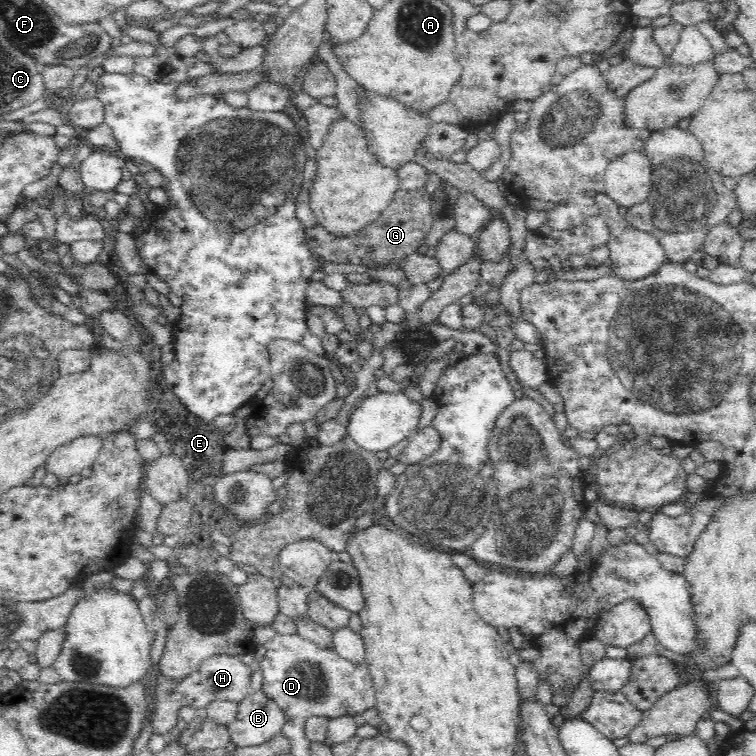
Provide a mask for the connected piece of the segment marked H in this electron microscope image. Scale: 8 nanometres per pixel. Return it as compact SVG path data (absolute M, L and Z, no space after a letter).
M217 654L205 658L198 670L180 682L170 681L160 673L154 685L156 694L156 707L152 716L154 731L168 737L170 730L178 722L178 712L182 706L192 706L196 709L207 708L211 702L216 700L239 703L243 698L252 694L252 688L250 688L252 674L252 670L247 664L242 663L239 657L228 654Z

